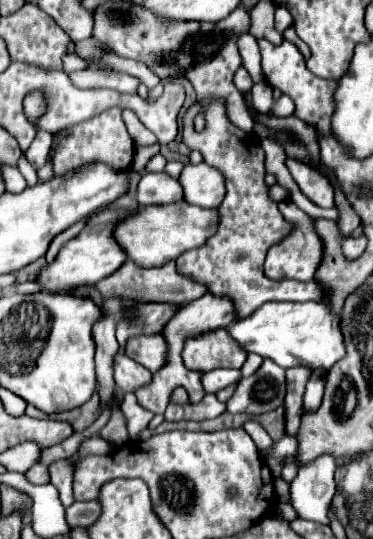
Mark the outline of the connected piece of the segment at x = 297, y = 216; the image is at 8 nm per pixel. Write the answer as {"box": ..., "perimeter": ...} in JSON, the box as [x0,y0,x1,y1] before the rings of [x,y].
{"box":[264,201,322,281],"perimeter":[[[280,201],[278,209],[282,213],[282,217],[294,225],[294,229],[280,241],[274,243],[268,253],[266,253],[266,263],[264,263],[264,275],[272,281],[280,281],[280,279],[296,279],[296,281],[308,281],[314,277],[320,259],[322,259],[322,243],[318,239],[318,235],[312,231],[312,219],[308,219],[308,215],[298,209],[292,201]]]}

